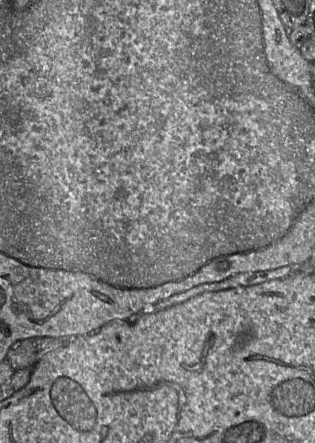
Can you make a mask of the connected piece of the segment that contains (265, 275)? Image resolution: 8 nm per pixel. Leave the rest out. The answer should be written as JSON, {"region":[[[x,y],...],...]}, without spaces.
{"region":[[[285,266],[269,271],[244,272],[222,281],[204,283],[187,291],[172,295],[168,299],[160,302],[158,304],[158,309],[169,308],[181,304],[205,292],[222,291],[230,288],[257,285],[275,279],[283,279],[292,274],[295,269],[297,268]]]}

